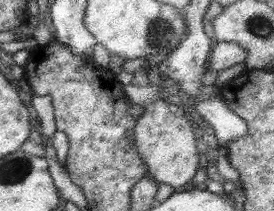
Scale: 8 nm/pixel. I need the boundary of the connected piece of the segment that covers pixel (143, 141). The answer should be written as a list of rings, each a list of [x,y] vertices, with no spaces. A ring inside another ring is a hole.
[[[163,99],[149,103],[145,112],[139,116],[134,128],[135,145],[141,159],[148,166],[148,174],[159,183],[177,189],[186,185],[196,175],[199,165],[199,153],[194,131],[195,125],[187,120],[183,109]]]

